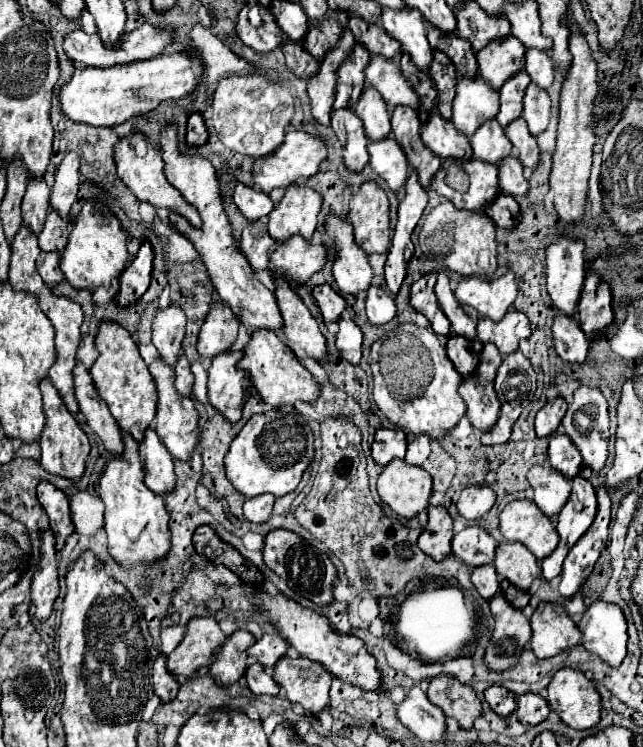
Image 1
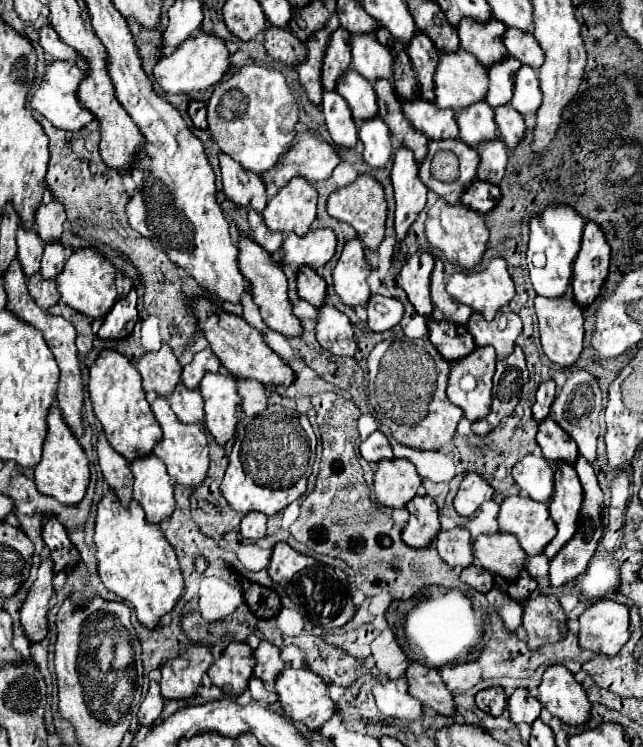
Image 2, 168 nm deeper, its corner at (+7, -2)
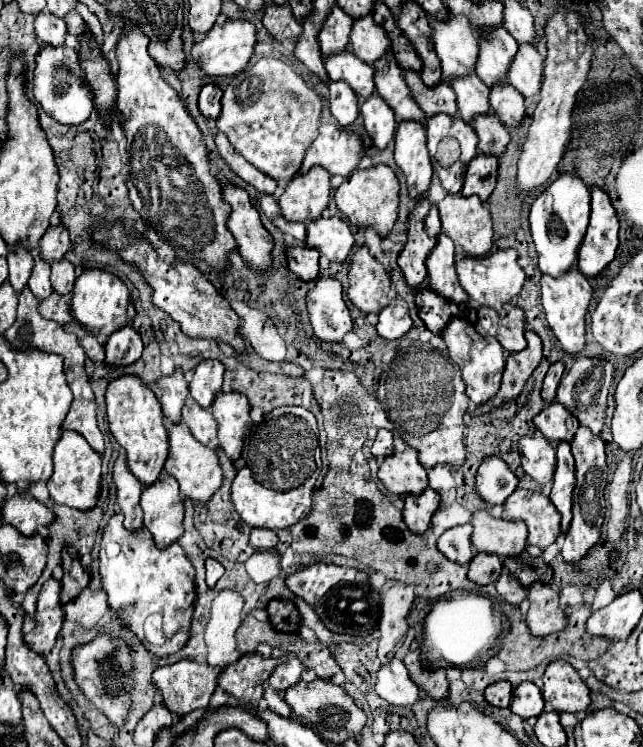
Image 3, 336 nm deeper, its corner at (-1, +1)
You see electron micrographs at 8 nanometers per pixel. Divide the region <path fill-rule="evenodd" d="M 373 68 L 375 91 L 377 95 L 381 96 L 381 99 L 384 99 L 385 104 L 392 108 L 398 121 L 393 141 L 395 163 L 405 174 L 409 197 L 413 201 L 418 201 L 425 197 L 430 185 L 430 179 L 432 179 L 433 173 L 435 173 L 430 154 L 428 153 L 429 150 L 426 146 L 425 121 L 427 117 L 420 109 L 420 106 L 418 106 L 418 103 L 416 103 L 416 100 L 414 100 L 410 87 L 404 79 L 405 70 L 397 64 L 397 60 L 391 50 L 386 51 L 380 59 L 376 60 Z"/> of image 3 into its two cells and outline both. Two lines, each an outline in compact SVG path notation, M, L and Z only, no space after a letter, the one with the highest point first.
M391 50L373 65L375 91L384 99L385 104L392 108L397 121L414 120L417 123L425 123L427 117L414 100L410 87L404 79L403 68L397 64L397 60Z
M414 120L399 121L394 135L394 160L405 174L409 197L413 201L425 197L435 173L426 135L425 123Z

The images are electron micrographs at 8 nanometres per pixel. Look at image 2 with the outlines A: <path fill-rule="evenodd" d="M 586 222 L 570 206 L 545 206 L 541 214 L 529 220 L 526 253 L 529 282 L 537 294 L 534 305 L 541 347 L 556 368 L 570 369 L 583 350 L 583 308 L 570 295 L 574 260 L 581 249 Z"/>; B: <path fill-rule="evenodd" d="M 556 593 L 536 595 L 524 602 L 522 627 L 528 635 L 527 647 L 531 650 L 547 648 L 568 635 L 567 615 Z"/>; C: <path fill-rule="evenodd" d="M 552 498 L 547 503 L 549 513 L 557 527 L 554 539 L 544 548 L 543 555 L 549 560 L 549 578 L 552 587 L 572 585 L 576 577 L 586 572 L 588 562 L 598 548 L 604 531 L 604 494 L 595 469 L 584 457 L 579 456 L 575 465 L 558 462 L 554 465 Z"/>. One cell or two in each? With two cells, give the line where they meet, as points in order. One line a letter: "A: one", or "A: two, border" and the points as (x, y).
A: two, border (569, 294), (558, 298), (537, 296)
B: one
C: two, border (573, 465), (583, 491), (577, 526), (575, 533), (549, 560)

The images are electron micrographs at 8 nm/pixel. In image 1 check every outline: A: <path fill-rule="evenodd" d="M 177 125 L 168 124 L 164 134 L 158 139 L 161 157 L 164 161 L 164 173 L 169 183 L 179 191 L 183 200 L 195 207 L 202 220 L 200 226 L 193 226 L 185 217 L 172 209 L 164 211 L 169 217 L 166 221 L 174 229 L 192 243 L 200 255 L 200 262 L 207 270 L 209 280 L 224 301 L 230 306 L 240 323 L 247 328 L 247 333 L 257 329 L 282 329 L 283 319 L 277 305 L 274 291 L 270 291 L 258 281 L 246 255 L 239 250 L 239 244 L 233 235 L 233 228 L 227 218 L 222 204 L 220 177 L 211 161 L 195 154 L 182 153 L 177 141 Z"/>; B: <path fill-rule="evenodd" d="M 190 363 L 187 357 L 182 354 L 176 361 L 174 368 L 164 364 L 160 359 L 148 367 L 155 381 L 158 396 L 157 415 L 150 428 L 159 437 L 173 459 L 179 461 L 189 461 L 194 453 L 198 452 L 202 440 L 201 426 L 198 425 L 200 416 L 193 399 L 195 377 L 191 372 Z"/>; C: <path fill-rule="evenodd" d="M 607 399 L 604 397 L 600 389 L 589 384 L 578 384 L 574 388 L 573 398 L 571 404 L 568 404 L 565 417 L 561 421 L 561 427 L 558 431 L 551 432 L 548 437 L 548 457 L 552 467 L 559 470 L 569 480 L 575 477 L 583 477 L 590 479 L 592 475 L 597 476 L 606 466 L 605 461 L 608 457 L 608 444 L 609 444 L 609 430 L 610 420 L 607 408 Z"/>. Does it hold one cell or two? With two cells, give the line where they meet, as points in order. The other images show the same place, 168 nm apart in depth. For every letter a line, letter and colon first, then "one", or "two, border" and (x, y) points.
A: one
B: two, border (174, 368), (173, 384), (175, 390), (181, 396), (192, 399)
C: two, border (560, 428), (574, 443), (582, 460), (591, 469), (593, 474)

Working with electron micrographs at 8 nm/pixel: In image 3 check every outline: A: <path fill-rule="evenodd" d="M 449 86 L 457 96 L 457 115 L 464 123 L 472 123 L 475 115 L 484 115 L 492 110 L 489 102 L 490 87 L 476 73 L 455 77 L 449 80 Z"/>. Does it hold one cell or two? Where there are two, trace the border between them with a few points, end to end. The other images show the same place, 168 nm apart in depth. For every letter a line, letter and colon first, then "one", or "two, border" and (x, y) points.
A: one

